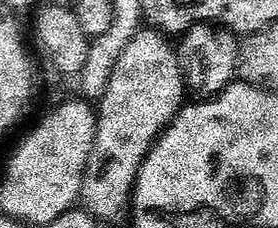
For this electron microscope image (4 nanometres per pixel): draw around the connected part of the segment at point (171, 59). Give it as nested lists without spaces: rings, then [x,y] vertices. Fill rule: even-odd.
[[[148,27],[138,29],[131,43],[123,47],[123,55],[119,55],[115,71],[111,71],[109,86],[100,94],[97,138],[83,179],[82,202],[128,202],[141,164],[186,104],[187,90],[174,42],[169,42],[170,38],[162,33]]]

